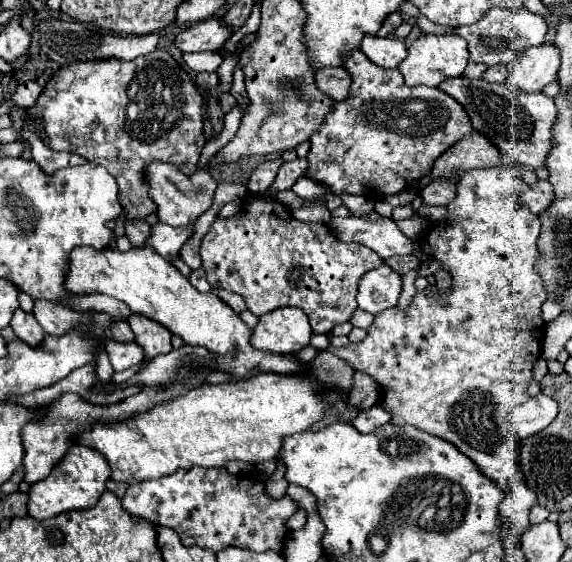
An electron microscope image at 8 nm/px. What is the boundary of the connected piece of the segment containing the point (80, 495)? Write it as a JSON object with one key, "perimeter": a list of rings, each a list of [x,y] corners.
{"perimeter":[[[68,448],[62,460],[52,468],[48,478],[30,486],[28,492],[28,516],[36,520],[46,520],[70,510],[86,510],[92,508],[100,494],[106,490],[106,482],[110,478],[110,468],[102,456],[90,452],[90,448]]]}

